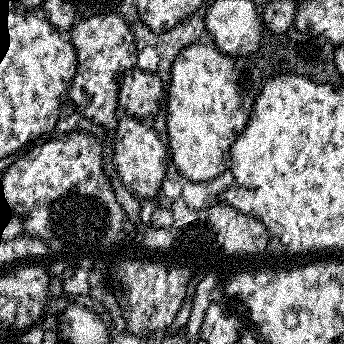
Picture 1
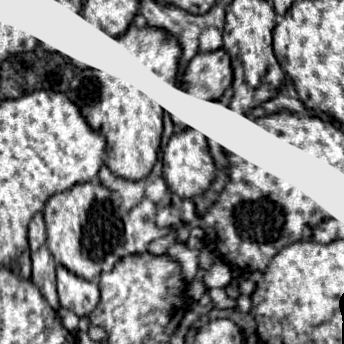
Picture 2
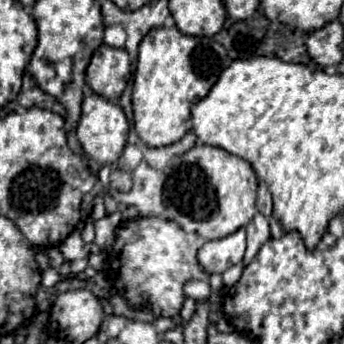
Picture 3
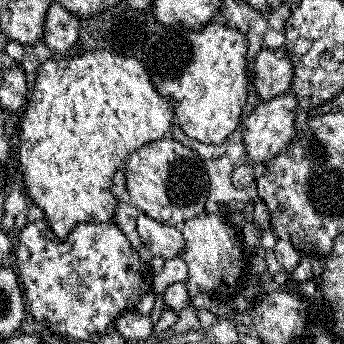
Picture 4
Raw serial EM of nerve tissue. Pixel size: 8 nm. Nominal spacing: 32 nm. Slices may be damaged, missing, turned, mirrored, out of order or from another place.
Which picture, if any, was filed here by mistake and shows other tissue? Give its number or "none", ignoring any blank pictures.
none

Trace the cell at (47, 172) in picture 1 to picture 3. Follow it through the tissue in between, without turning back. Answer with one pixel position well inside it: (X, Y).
(21, 167)

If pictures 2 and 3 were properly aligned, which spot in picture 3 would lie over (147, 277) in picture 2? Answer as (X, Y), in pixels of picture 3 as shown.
(141, 238)

